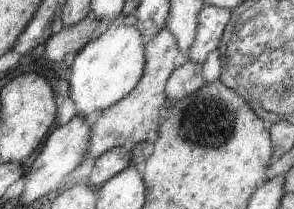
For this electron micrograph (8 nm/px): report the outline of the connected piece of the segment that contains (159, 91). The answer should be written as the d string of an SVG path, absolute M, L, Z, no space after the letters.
M164 28L156 37L145 44L146 65L141 82L122 101L102 111L91 122L88 150L82 164L91 158L98 158L114 148L133 148L134 144L146 140L150 132L157 132L160 128L160 108L166 104L168 95L165 94L166 82L170 74L174 73L181 61L181 50L176 38L168 28Z

